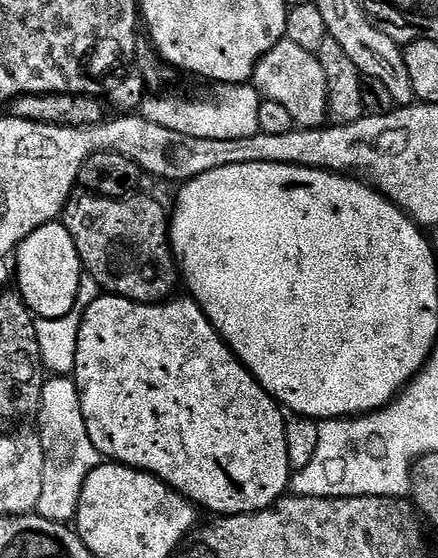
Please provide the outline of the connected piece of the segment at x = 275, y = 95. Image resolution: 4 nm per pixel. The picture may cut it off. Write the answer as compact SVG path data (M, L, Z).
M287 40L278 43L256 63L254 85L267 101L284 105L290 111L290 116L294 116L297 127L325 125L328 118L326 72L313 51L298 48L298 44Z

